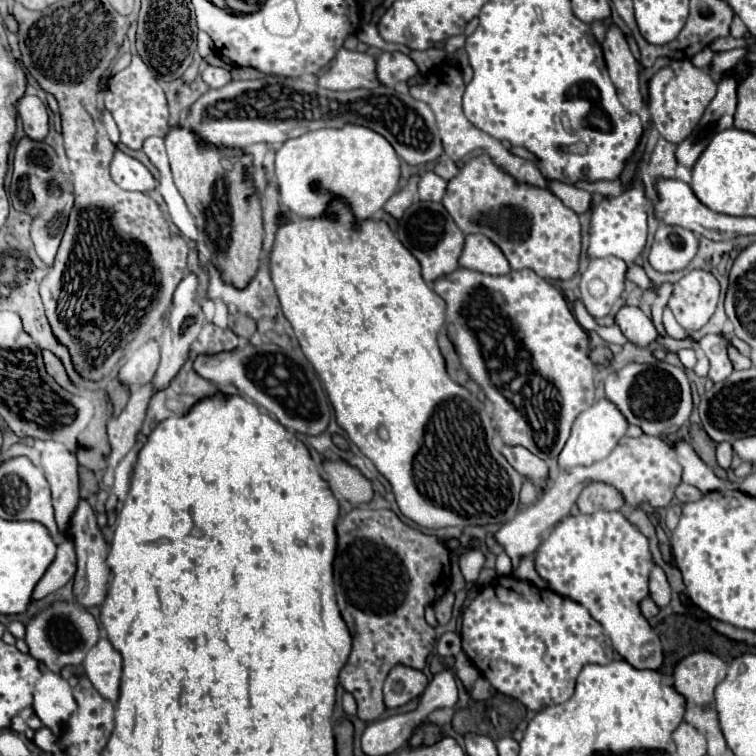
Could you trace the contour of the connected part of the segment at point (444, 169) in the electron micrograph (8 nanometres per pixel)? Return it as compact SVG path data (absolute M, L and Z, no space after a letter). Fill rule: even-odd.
M442 157L438 163L436 163L436 167L434 167L434 173L438 173L440 177L444 177L446 181L450 181L456 173L458 173L458 165L452 161L452 159L448 159L448 157Z

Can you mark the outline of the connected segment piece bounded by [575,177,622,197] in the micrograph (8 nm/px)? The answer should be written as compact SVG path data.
M620 177L614 179L614 181L596 181L594 183L579 181L575 186L590 193L600 193L604 197L616 197L616 195L622 193L622 181L620 181Z

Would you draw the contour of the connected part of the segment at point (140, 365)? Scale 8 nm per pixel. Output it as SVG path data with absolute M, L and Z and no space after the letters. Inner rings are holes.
M148 341L118 369L118 381L130 387L146 385L152 381L160 363L160 349L156 341Z

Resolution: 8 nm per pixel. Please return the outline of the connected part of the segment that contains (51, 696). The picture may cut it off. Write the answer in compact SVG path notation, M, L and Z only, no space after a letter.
M44 671L34 687L34 711L42 723L54 733L60 735L76 701L72 697L72 687L58 673Z

